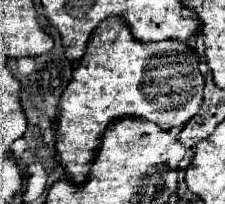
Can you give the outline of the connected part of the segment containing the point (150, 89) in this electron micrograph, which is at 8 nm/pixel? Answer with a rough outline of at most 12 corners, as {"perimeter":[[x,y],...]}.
{"perimeter":[[105,18],[67,84],[57,154],[81,184],[107,126],[203,102],[189,42]]}

